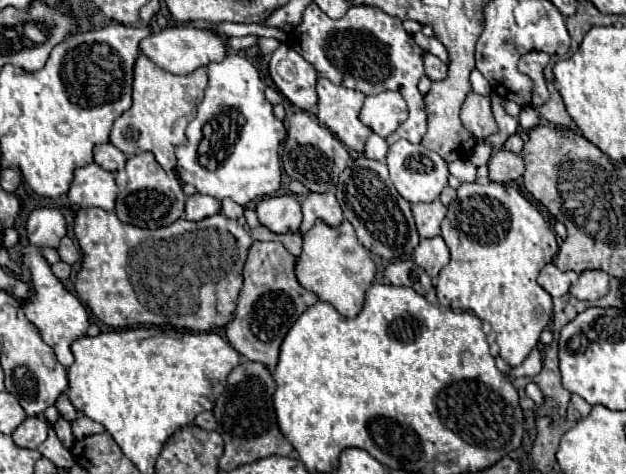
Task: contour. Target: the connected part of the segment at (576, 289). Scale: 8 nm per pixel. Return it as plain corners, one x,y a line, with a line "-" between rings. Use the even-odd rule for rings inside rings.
584,271
580,273
578,281
570,287
570,293
582,301
596,301
598,297
604,297
608,291
608,273
604,271

